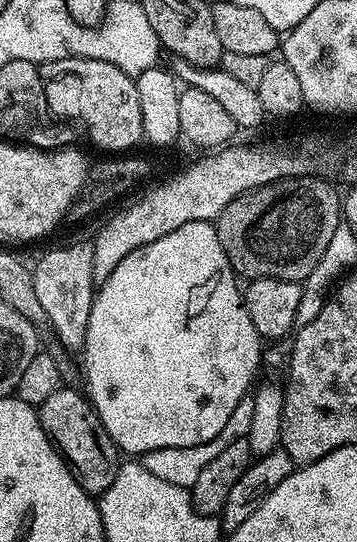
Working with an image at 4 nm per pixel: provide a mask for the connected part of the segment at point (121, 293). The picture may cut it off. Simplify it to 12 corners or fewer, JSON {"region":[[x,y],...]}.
{"region":[[215,223],[99,285],[86,395],[121,453],[197,448],[260,368]]}

